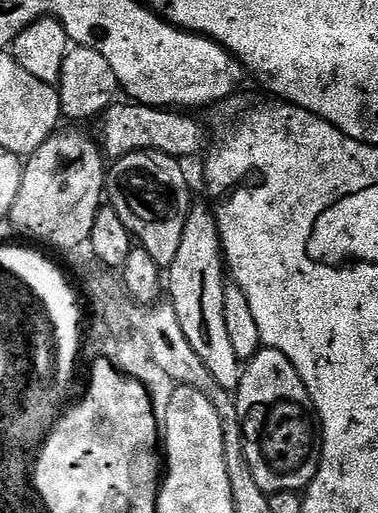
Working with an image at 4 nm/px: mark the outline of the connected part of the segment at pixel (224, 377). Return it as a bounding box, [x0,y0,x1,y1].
[165,204,243,394]

